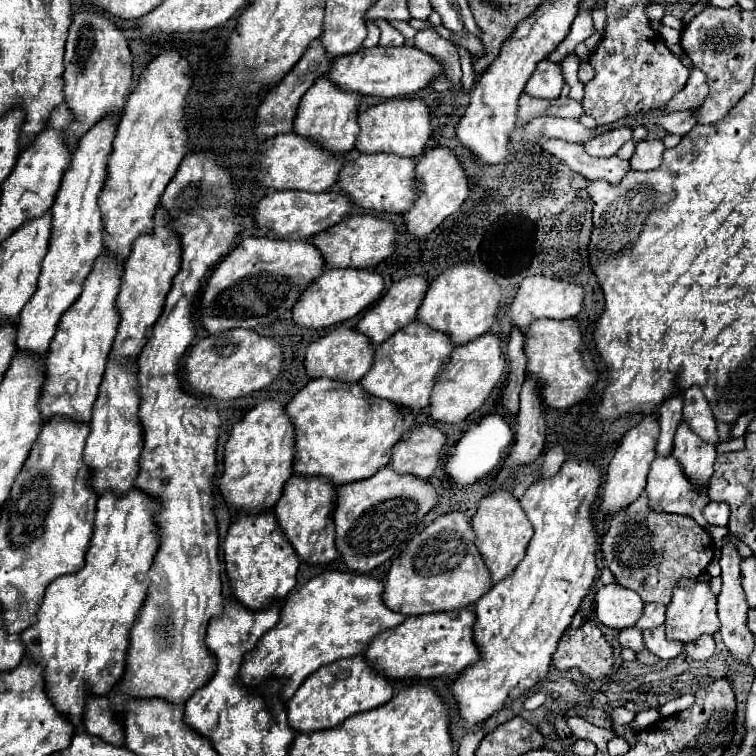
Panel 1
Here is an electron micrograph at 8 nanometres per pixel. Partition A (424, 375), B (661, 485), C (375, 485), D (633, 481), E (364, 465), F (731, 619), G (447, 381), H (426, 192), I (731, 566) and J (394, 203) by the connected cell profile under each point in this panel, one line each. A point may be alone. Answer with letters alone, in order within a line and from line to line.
A
B
C
D
E
F I
G
H
J

